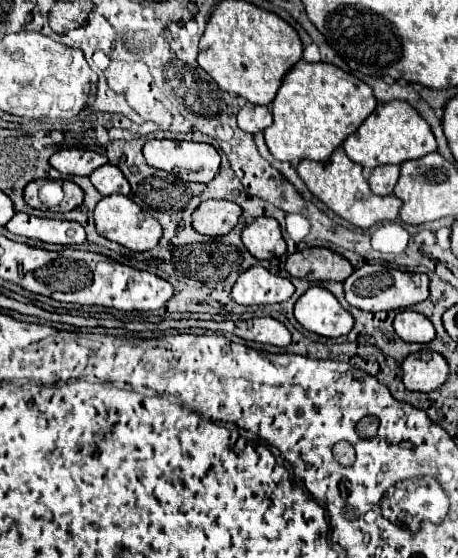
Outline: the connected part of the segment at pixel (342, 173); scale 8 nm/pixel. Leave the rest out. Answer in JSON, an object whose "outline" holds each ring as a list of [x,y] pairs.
{"outline":[[[336,148],[332,152],[330,160],[320,162],[320,164],[314,160],[302,160],[296,170],[298,170],[298,176],[302,178],[302,182],[308,186],[308,190],[320,202],[324,202],[338,216],[342,216],[344,220],[348,220],[350,224],[354,224],[362,230],[368,230],[380,222],[394,222],[398,218],[398,212],[402,208],[402,200],[396,198],[394,194],[390,194],[390,196],[372,194],[364,174],[362,174],[362,166],[352,162],[342,148]]]}

